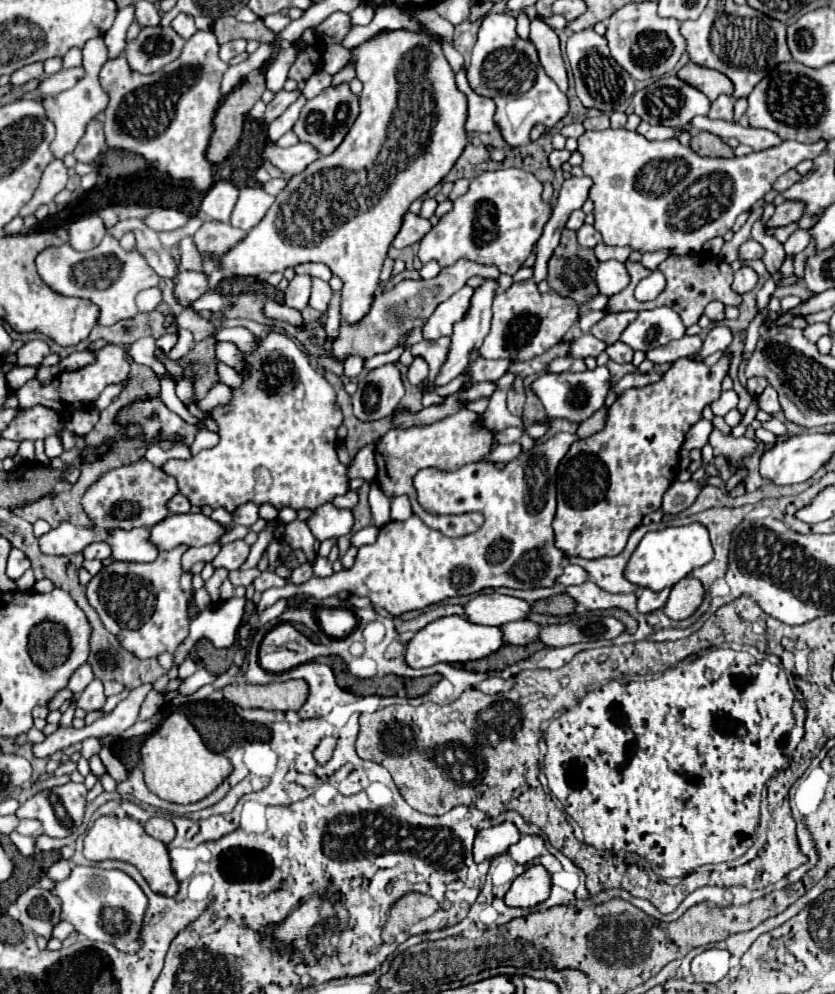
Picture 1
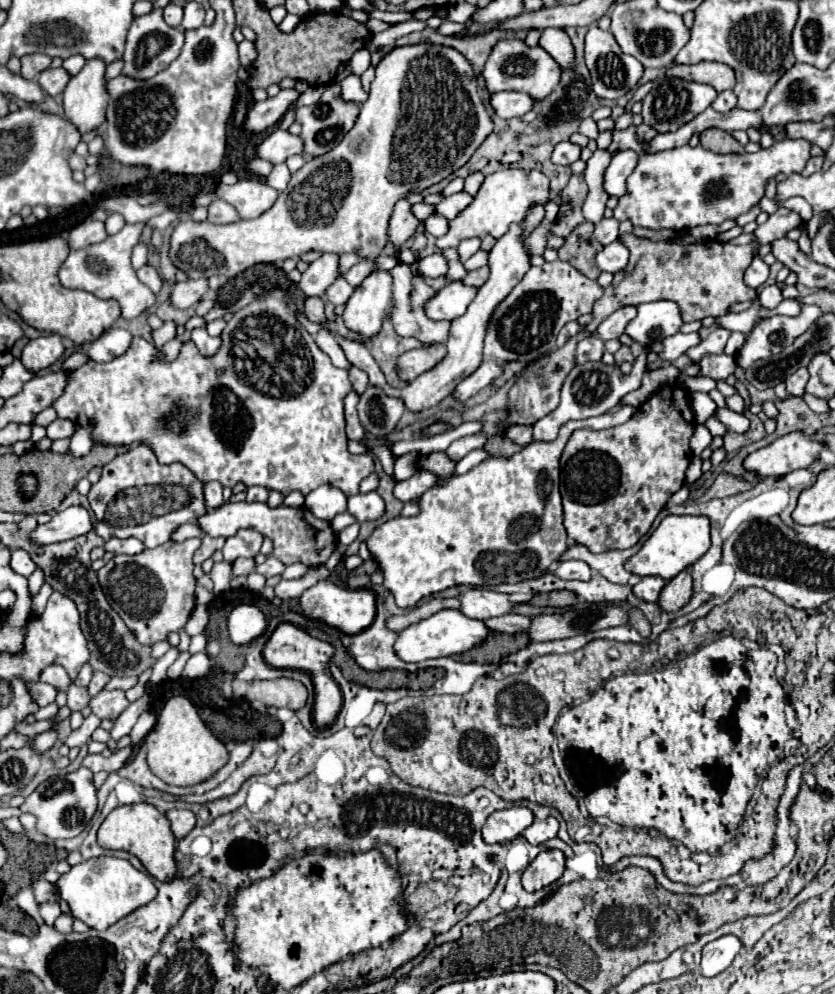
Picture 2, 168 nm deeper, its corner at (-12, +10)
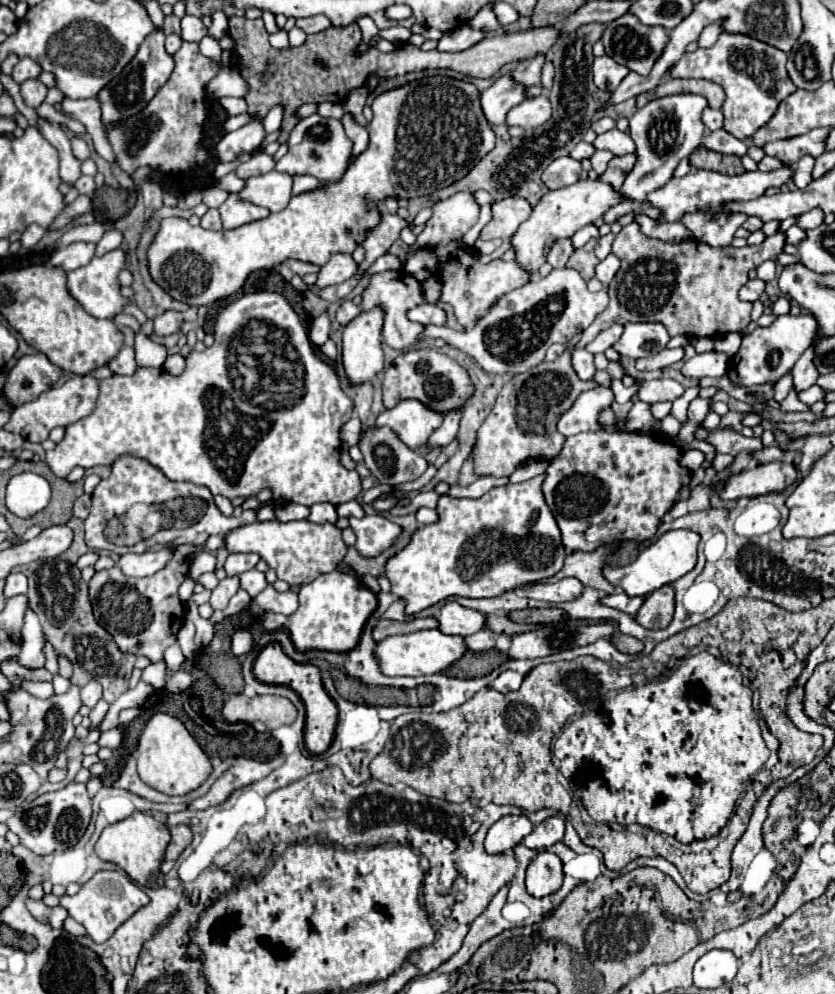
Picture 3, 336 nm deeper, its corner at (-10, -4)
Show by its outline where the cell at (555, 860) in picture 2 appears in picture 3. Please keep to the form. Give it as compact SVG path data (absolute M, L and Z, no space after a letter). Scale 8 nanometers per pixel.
M538 852L526 870L526 888L534 898L554 894L562 886L562 862L554 852Z

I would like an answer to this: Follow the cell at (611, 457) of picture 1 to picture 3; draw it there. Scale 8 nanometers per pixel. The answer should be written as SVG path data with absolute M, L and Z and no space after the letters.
M618 430L582 432L566 438L562 454L550 462L542 482L542 494L562 532L566 552L590 552L606 542L616 540L648 540L656 534L662 516L676 502L678 490L690 482L690 470L678 464L682 450L666 442L660 434L630 434Z

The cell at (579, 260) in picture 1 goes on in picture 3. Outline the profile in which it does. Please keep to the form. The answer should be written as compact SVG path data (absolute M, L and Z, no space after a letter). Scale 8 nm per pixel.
M592 238L586 246L582 246L582 248L578 248L574 254L572 254L572 258L568 260L568 268L574 268L574 270L578 270L580 274L582 274L582 278L586 278L586 280L590 280L592 276L594 276L594 268L596 268L596 264L598 264L598 258L594 256L594 246L596 246L596 238Z

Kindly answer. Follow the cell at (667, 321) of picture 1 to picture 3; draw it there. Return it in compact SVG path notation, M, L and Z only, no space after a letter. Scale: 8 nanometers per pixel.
M640 322L640 324L626 324L622 336L612 346L620 356L630 358L644 358L652 356L666 348L670 336L668 330L658 322Z

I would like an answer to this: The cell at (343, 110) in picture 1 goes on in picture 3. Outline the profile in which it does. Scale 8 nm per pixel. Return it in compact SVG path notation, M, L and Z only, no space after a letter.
M312 114L304 120L300 120L288 138L288 152L280 162L276 164L278 172L286 172L290 176L310 174L324 182L336 182L342 178L342 174L348 168L348 158L352 152L352 142L344 134L344 126L338 120L322 118L320 114Z

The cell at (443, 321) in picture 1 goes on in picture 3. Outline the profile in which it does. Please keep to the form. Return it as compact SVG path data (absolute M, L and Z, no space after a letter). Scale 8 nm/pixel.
M424 302L424 304L416 306L416 308L412 308L412 310L408 312L408 318L410 318L412 322L424 324L424 326L426 326L426 324L444 326L444 322L446 322L444 310L438 308L438 306L432 306L432 304L428 304L428 302Z

